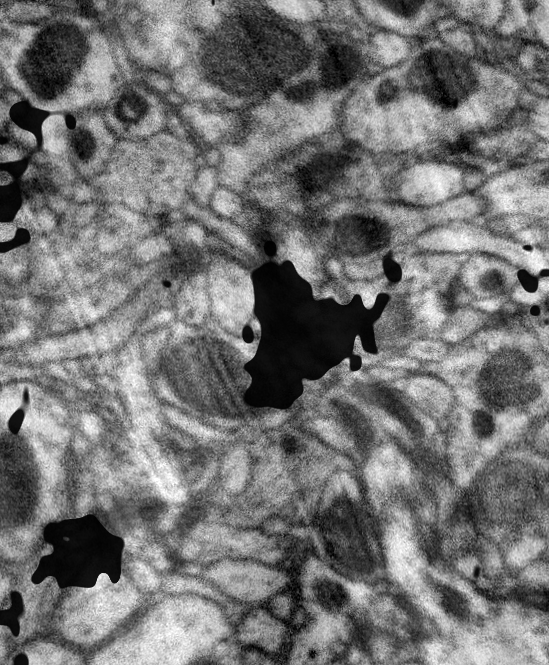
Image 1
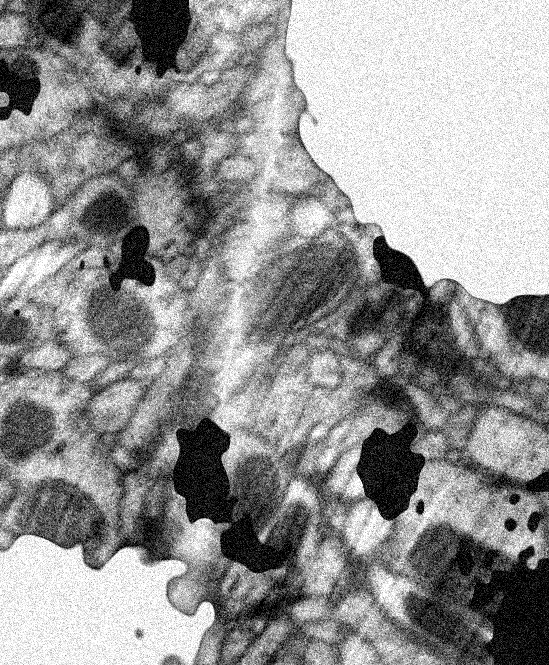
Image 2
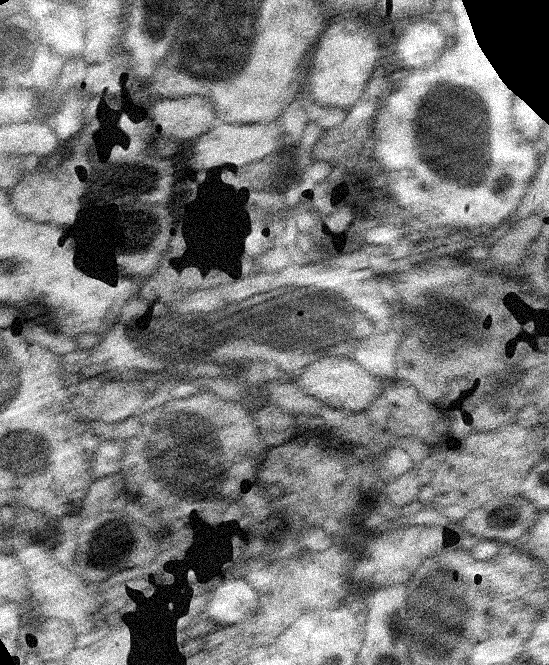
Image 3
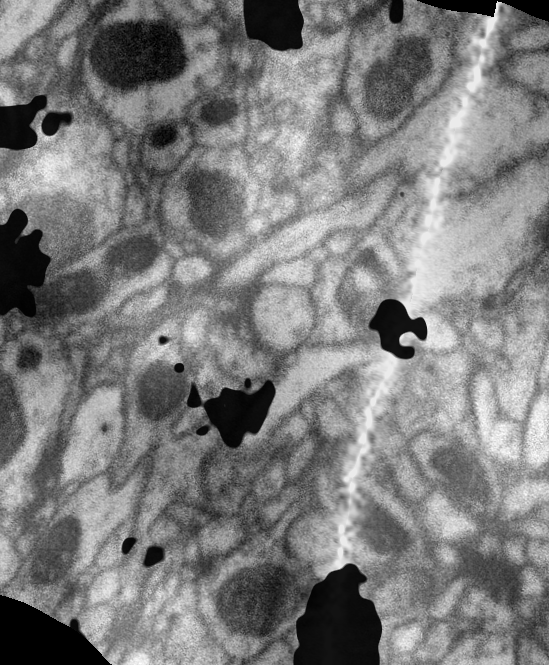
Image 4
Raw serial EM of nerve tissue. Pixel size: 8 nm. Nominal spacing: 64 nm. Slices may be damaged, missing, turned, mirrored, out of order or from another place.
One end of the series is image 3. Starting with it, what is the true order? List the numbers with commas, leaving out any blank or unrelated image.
3, 2, 1, 4

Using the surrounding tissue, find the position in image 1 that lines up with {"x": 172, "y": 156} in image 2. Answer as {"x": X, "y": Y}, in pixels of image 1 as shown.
{"x": 277, "y": 189}

